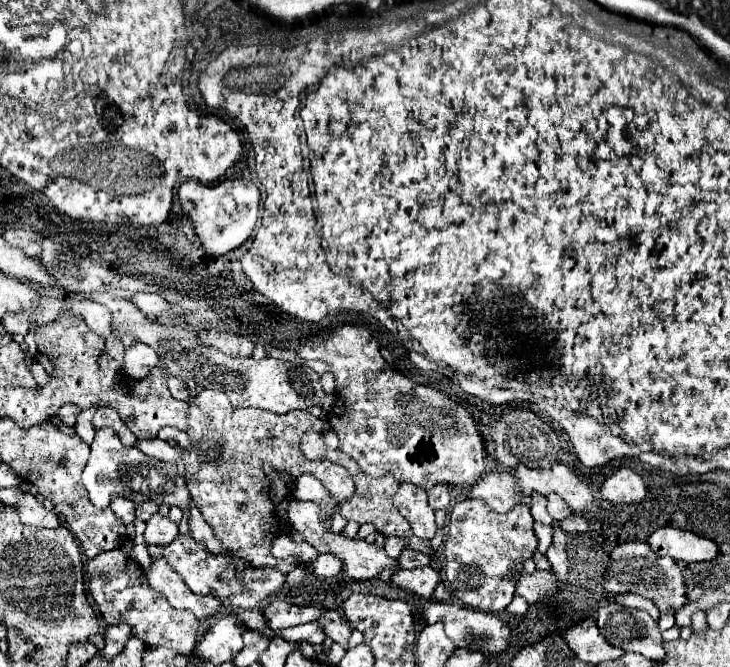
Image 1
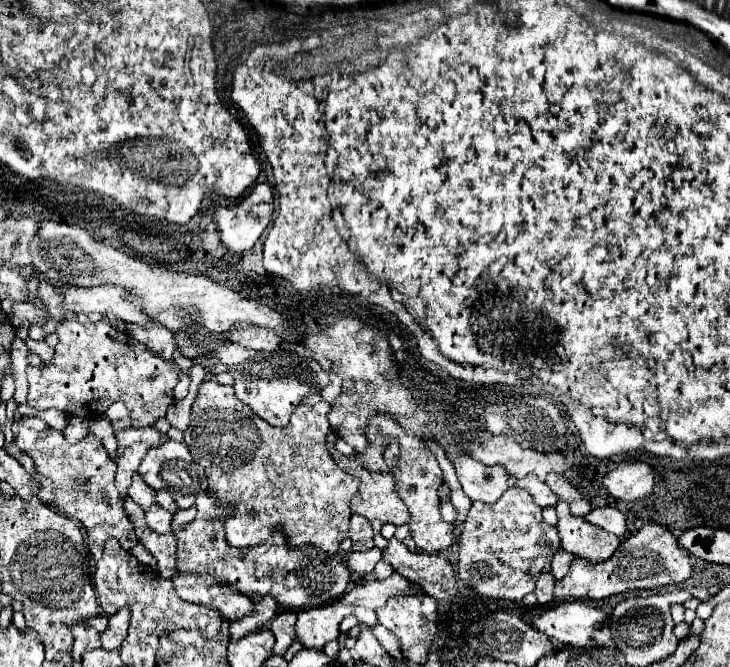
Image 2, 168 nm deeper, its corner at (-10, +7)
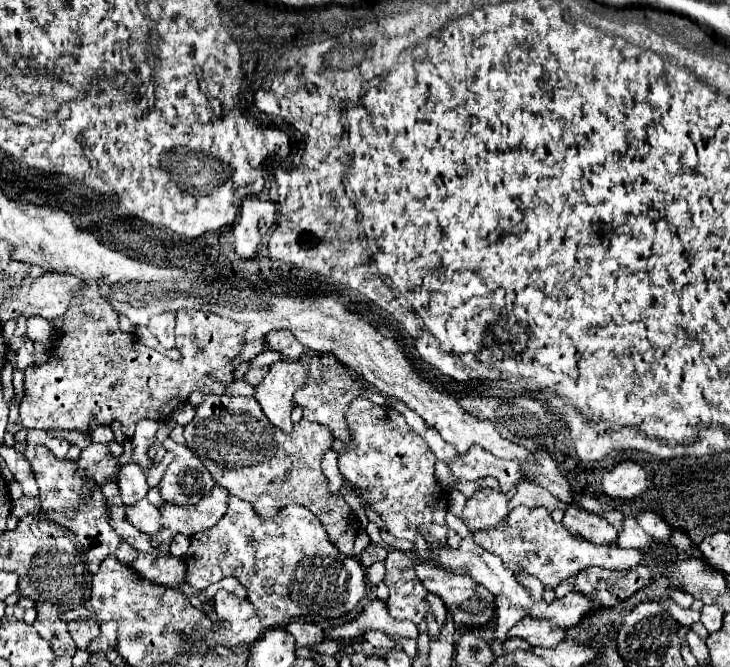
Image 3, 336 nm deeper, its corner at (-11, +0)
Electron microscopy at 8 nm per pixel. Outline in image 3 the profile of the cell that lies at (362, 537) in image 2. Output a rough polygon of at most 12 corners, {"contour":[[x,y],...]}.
{"contour":[[368,544],[360,554],[362,566],[386,558],[386,548]]}

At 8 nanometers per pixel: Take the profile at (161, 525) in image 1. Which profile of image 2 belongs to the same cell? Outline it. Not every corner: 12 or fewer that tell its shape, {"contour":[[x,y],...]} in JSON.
{"contour":[[153,503],[145,521],[155,533],[171,531],[171,513]]}

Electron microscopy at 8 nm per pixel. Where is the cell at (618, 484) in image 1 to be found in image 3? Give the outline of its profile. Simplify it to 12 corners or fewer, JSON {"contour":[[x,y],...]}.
{"contour":[[620,462],[602,478],[614,500],[636,500],[650,482],[636,462]]}

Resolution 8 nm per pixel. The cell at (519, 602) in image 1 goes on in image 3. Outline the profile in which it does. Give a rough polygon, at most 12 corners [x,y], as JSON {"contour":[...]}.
{"contour":[[534,576],[520,580],[532,598],[542,598],[544,586]]}

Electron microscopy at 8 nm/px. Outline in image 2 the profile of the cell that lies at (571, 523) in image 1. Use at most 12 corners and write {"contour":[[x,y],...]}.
{"contour":[[613,507],[593,509],[587,521],[617,535],[627,535],[625,515]]}

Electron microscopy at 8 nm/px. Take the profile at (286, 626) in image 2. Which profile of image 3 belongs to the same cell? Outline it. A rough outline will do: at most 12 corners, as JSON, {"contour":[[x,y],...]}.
{"contour":[[308,620],[284,626],[296,640],[296,648],[324,640],[320,626]]}

